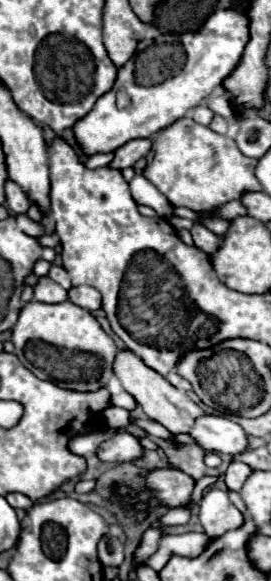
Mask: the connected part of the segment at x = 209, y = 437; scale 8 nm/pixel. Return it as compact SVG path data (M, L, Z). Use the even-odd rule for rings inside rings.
M201 415L193 421L191 433L195 443L205 451L227 455L243 453L247 447L245 431L225 415Z

